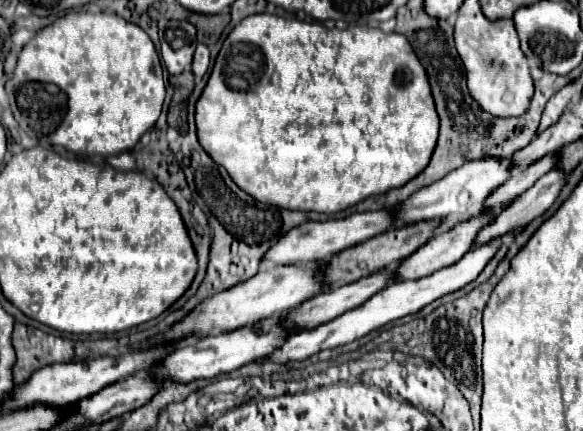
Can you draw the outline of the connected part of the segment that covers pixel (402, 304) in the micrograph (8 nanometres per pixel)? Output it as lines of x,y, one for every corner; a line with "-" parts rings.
494,239
492,243
484,245
484,247
478,247
478,249
472,249
468,255
464,255
458,263
450,265
450,267
444,267
428,277
422,277
422,279
416,279
416,281
400,281
400,283
390,283
386,289
382,289
380,293
372,295
368,301
364,301
362,305
358,305
356,309
350,309
346,313
342,313
340,317
324,323
324,325
318,325
310,331
302,331
302,333
296,333
296,337
288,337
288,341
284,341
284,345
280,345
280,349
274,349
272,351
272,357
264,357
262,361
270,361
270,363
290,363
290,361
304,361
324,349
334,349
334,347
340,347
340,345
346,345
346,343
352,343
354,339
360,339
364,335
368,335
370,331
374,329
380,329
384,327
386,323
390,321
396,321
404,315
410,315
410,313
418,313
422,307
430,305
432,301
440,299
442,295
446,293
452,293
452,291
458,291
462,289
464,285
468,285
470,281
474,281
478,277
478,273
486,267
486,263
492,259
492,255
498,251
500,247
500,239

